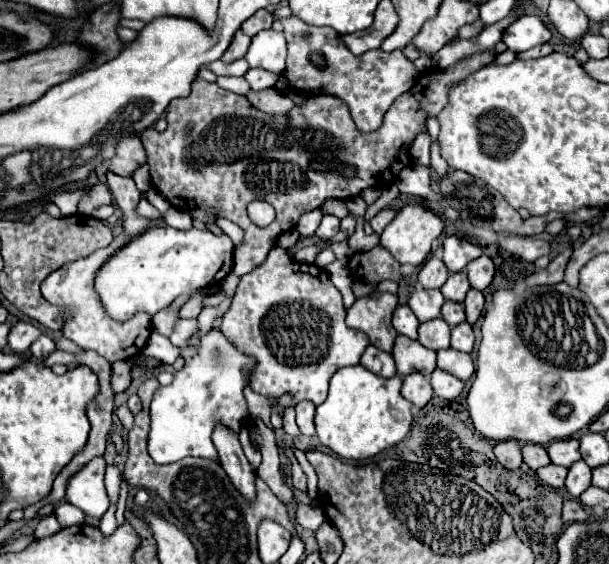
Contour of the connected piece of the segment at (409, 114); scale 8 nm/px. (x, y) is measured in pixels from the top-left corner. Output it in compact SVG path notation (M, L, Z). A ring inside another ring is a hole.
M490 48L488 52L474 52L472 56L464 56L464 60L458 60L456 64L452 64L452 68L444 68L440 72L436 72L436 66L422 70L416 78L416 84L390 106L382 126L376 132L368 132L368 134L362 134L356 130L356 124L348 112L348 106L344 104L344 100L336 96L324 96L324 94L310 96L302 106L294 110L294 124L290 124L292 120L288 114L276 116L276 114L260 112L248 102L246 96L228 92L220 88L218 84L210 84L196 78L192 84L190 96L172 100L172 104L168 104L166 108L168 128L164 132L158 132L156 128L148 128L140 134L140 140L148 154L152 186L160 194L164 194L166 200L178 210L192 212L196 206L208 204L208 206L220 208L220 216L238 224L244 230L244 240L240 246L235 247L232 272L238 276L244 276L266 260L268 252L272 250L272 242L280 234L292 230L302 214L318 210L324 200L328 198L350 200L350 198L356 198L366 188L386 188L388 184L396 182L400 170L410 166L412 162L410 146L414 144L416 136L428 132L426 118L436 116L444 108L448 100L448 88L452 86L452 82L466 78L468 74L476 72L478 68L494 60L496 60L496 50ZM188 122L194 124L194 130L190 136L184 134L184 128ZM252 200L266 200L274 206L276 220L270 226L258 228L256 224L252 224L252 220L246 214L246 206Z

